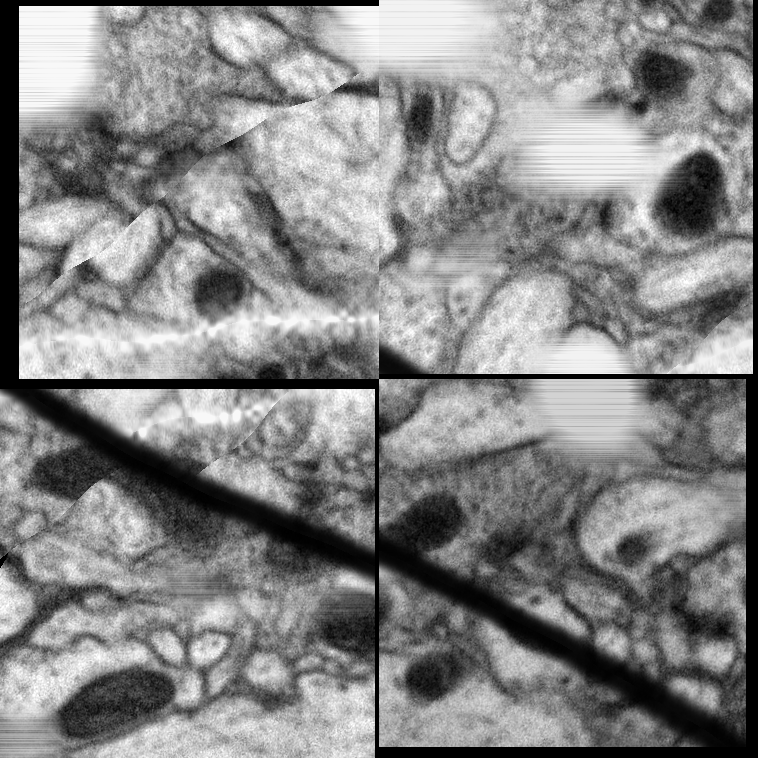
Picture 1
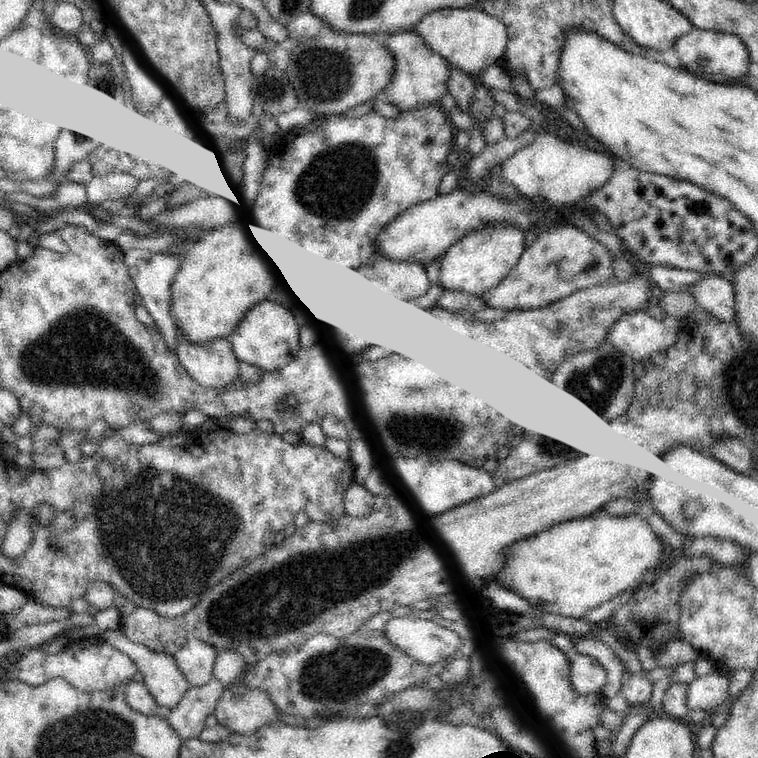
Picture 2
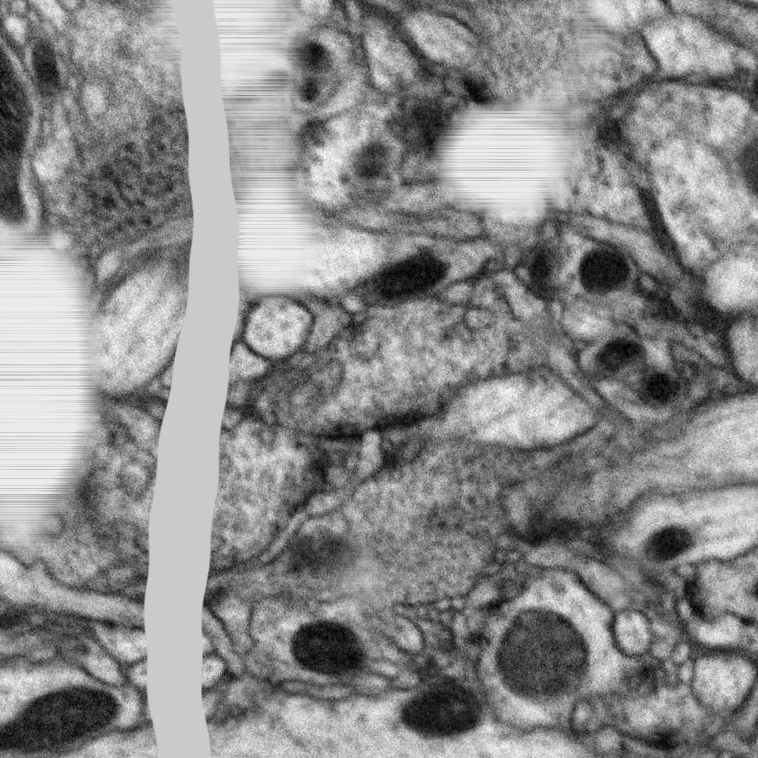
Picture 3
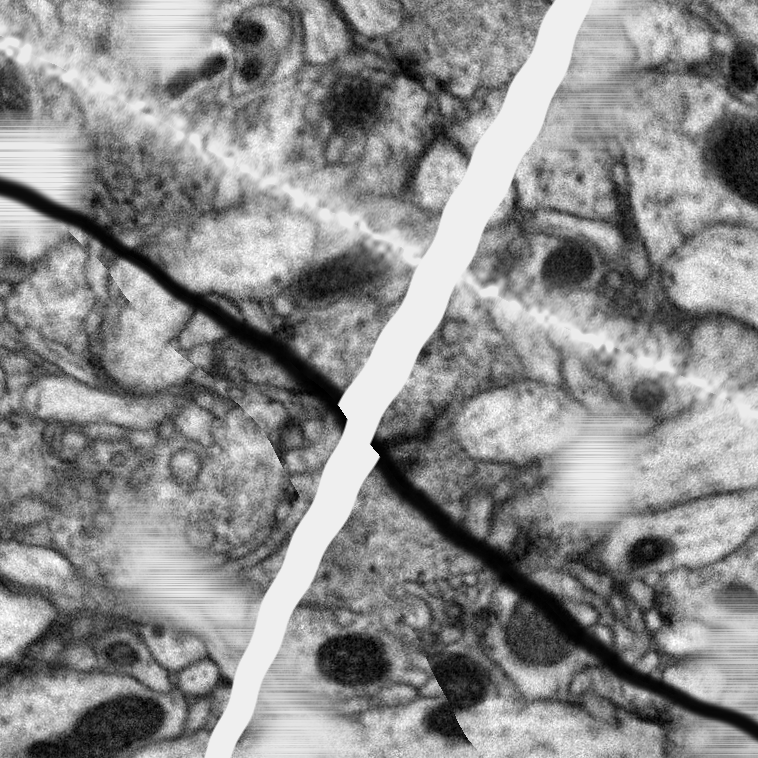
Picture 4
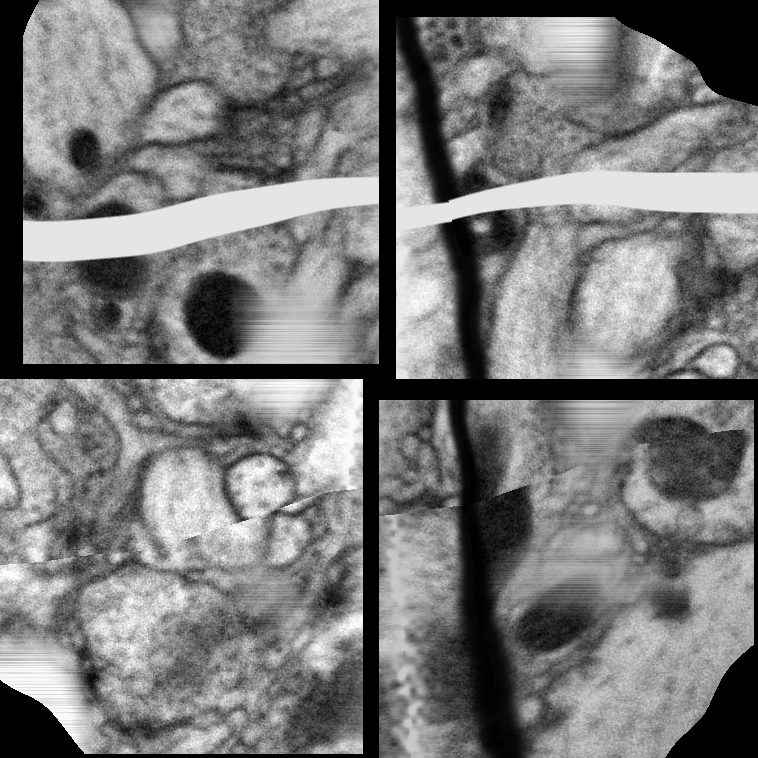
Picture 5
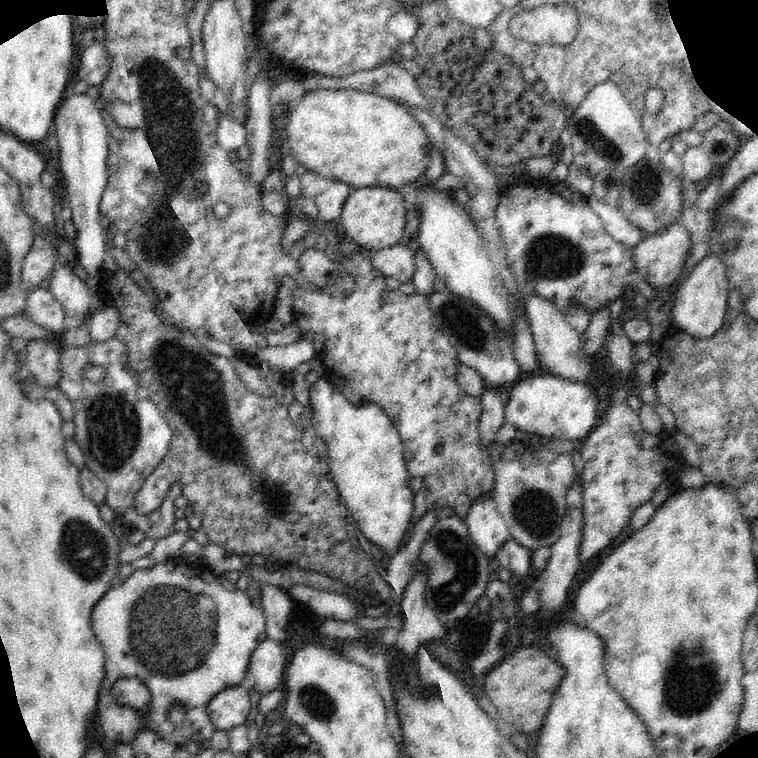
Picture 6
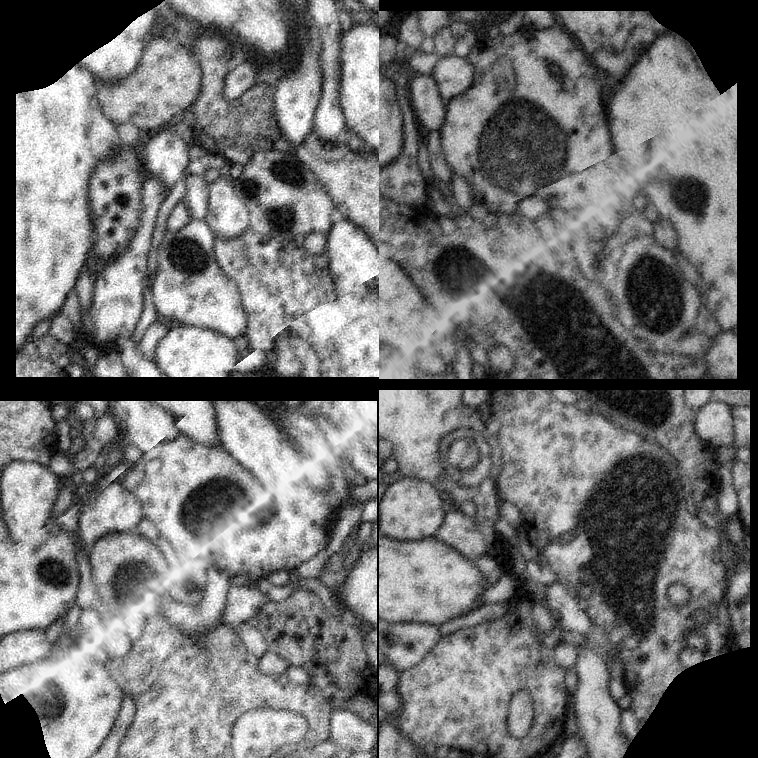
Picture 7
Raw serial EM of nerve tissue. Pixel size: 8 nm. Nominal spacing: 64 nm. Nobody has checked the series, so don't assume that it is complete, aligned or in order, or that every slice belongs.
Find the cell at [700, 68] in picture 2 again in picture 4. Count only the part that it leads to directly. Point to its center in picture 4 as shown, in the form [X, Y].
[662, 29]

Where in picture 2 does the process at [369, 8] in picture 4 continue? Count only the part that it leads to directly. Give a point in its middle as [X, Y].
[472, 40]

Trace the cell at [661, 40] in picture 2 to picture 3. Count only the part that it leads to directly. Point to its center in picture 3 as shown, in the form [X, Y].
[614, 2]

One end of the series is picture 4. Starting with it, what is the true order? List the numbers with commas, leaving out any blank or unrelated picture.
4, 3, 6, 1, 7, 5, 2

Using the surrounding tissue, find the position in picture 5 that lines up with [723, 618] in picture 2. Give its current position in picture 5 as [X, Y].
[753, 226]

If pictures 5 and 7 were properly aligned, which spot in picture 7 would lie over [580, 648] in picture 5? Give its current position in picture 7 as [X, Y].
[695, 284]

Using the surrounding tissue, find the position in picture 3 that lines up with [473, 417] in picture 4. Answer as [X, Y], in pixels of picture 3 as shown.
[484, 401]

